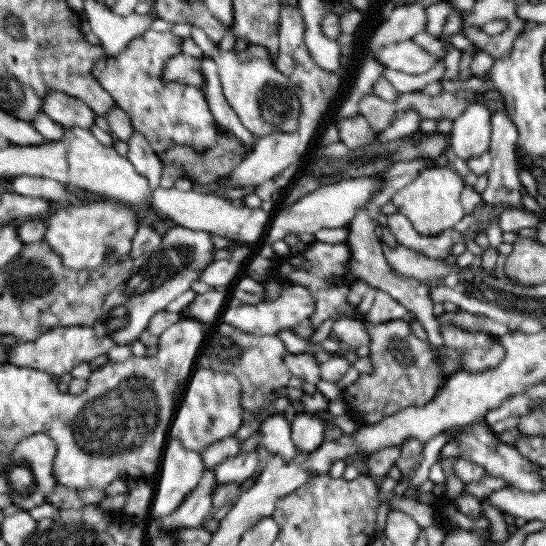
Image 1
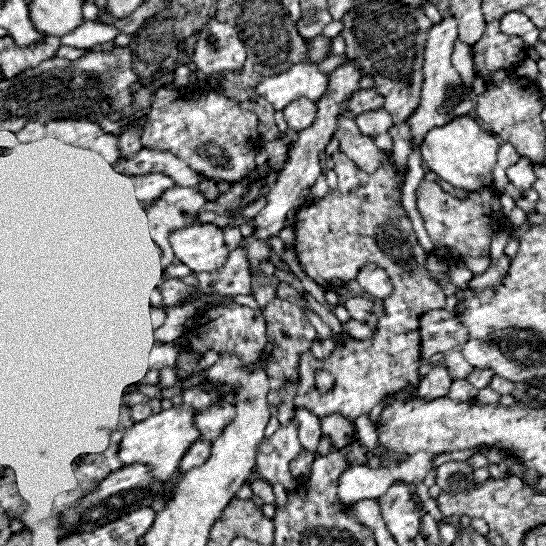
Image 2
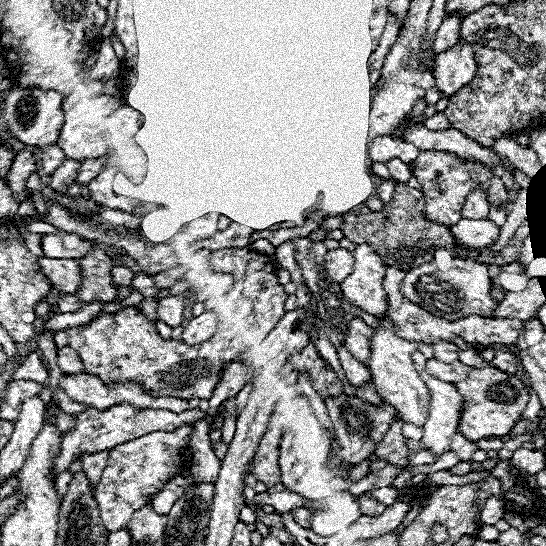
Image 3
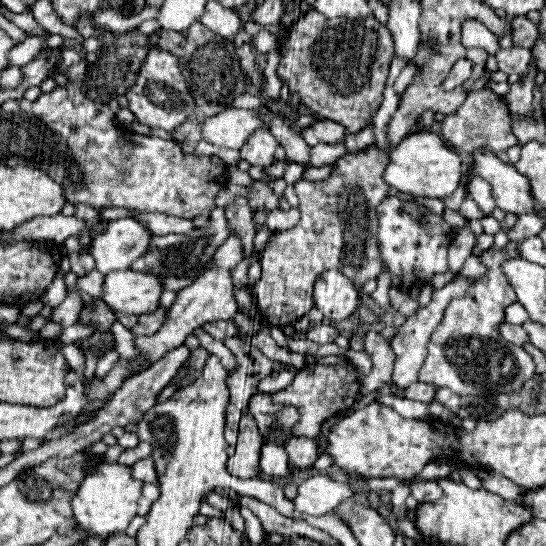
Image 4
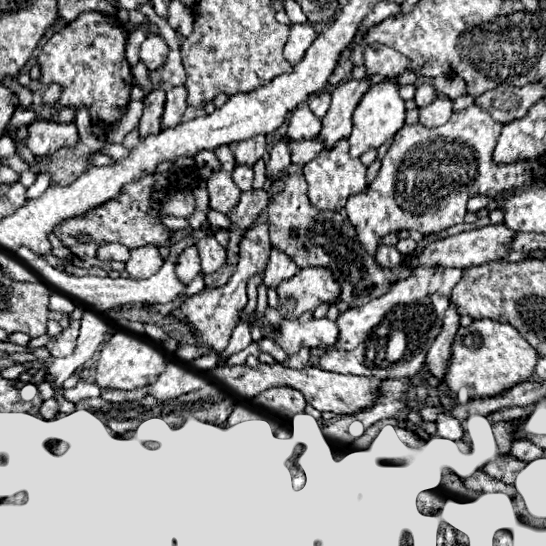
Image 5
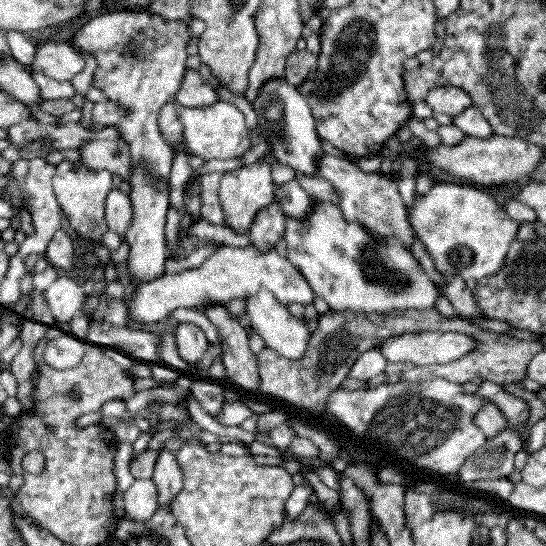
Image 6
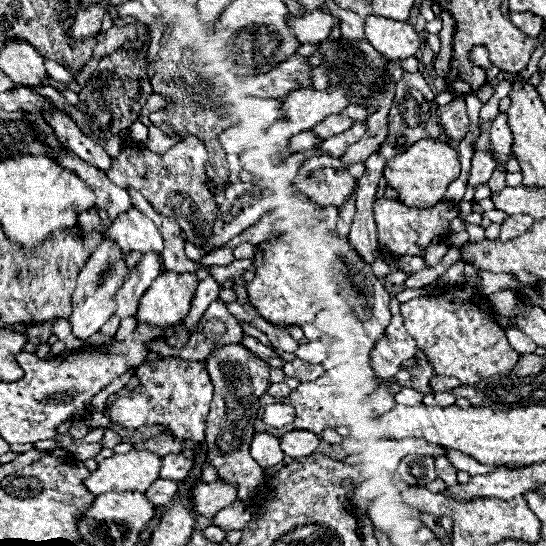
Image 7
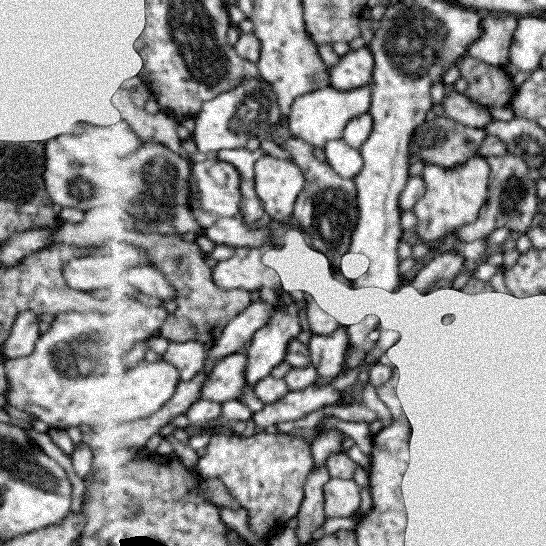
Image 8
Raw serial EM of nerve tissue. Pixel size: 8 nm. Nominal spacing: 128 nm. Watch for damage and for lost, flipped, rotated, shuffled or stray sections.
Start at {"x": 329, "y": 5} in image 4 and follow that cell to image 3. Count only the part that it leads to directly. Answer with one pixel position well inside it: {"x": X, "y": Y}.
{"x": 442, "y": 424}

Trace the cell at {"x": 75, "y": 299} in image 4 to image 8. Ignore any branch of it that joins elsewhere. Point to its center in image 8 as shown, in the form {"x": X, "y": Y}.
{"x": 216, "y": 184}

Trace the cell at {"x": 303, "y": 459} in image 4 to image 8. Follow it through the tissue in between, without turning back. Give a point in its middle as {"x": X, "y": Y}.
{"x": 269, "y": 390}

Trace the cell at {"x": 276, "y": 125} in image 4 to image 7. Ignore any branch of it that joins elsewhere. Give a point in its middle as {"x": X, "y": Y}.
{"x": 323, "y": 178}

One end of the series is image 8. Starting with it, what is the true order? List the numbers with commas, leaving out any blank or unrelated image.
8, 6, 5, 1, 3, 7, 2, 4

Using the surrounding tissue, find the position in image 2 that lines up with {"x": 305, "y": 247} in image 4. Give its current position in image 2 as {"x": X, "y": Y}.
{"x": 342, "y": 217}

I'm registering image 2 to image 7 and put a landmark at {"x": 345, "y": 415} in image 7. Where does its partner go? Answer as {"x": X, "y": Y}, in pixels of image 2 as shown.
{"x": 378, "y": 398}

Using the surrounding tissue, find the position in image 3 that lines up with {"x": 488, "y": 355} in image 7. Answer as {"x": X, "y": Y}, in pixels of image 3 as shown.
{"x": 121, "y": 496}

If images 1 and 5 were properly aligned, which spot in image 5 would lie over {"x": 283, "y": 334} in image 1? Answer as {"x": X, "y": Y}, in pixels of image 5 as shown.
{"x": 266, "y": 242}

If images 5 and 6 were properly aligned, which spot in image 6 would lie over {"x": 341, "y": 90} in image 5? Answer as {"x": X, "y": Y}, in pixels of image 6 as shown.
{"x": 334, "y": 467}

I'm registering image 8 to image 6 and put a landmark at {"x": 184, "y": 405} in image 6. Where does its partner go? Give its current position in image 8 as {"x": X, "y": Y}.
{"x": 318, "y": 400}

